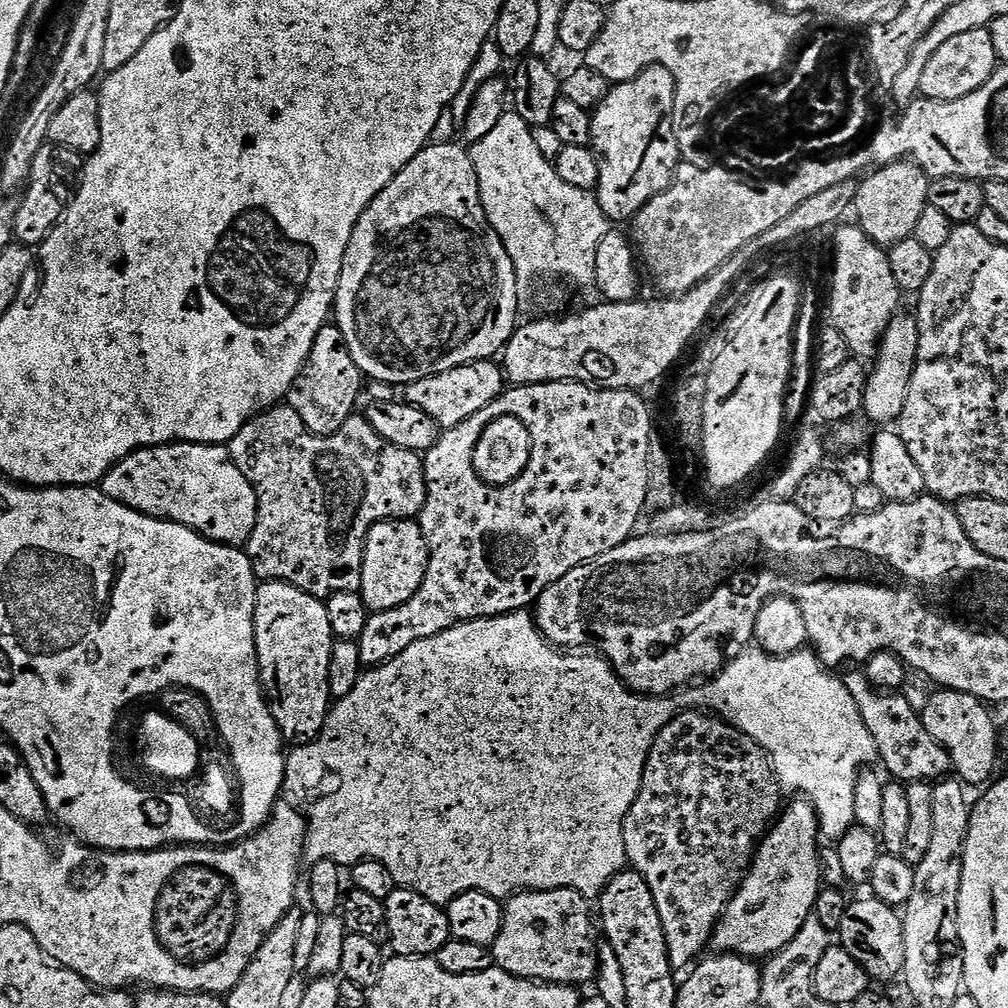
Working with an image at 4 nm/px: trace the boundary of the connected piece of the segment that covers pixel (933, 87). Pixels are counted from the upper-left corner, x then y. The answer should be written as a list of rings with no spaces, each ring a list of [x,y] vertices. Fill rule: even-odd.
[[[988,28],[966,30],[947,42],[942,42],[930,57],[922,74],[919,95],[926,100],[957,100],[981,88],[996,73],[998,61],[994,50],[994,38]]]

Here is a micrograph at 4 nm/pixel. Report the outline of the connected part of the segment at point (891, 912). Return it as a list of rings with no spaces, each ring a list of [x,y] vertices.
[[[875,898],[852,900],[842,914],[838,929],[839,947],[845,948],[868,972],[873,981],[899,977],[904,970],[904,939],[902,916],[893,905]]]

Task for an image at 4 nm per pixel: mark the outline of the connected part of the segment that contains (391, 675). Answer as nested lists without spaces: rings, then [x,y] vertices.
[[[517,610],[500,616],[483,616],[481,620],[465,620],[406,646],[406,650],[382,664],[369,667],[358,678],[354,690],[329,707],[320,733],[309,744],[293,747],[284,761],[283,791],[287,795],[289,792],[293,801],[304,800],[305,804],[303,851],[309,852],[313,861],[332,860],[341,866],[351,866],[360,860],[377,860],[390,870],[399,887],[414,890],[422,894],[422,898],[430,898],[430,902],[441,906],[447,906],[463,892],[485,892],[507,898],[525,890],[545,892],[572,888],[585,898],[599,897],[608,881],[626,868],[624,815],[640,789],[638,769],[642,764],[644,735],[648,728],[659,729],[670,720],[674,709],[671,699],[633,692],[613,672],[607,660],[584,655],[588,654],[569,654],[549,644],[537,628],[533,613]]]

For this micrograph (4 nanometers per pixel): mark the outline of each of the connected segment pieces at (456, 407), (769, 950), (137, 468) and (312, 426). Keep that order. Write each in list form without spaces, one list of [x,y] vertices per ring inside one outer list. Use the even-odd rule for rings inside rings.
[[[478,360],[475,364],[463,364],[451,368],[449,372],[439,372],[407,385],[407,403],[418,410],[430,414],[441,429],[447,430],[458,426],[466,418],[470,418],[478,410],[482,410],[490,402],[497,400],[505,391],[506,381],[499,363],[492,360]]]
[[[796,798],[792,805],[779,813],[778,819],[765,832],[743,873],[738,887],[724,907],[723,915],[716,921],[711,943],[717,944],[724,954],[735,954],[745,958],[768,958],[790,943],[808,916],[813,915],[816,899],[822,887],[821,849],[816,849],[818,840],[818,817],[815,808],[803,798]]]
[[[173,442],[140,448],[122,458],[105,474],[102,490],[114,502],[138,510],[144,516],[157,516],[160,520],[172,520],[176,524],[193,528],[200,536],[213,540],[215,544],[243,549],[254,530],[256,492],[228,455],[227,447],[219,444]]]
[[[329,322],[322,330],[318,330],[318,338],[314,338],[314,346],[310,346],[310,354],[298,378],[290,386],[286,397],[287,407],[294,409],[298,418],[302,418],[306,430],[319,436],[329,436],[357,411],[360,380],[362,381],[360,367],[354,362],[342,338],[342,330],[335,323]]]

